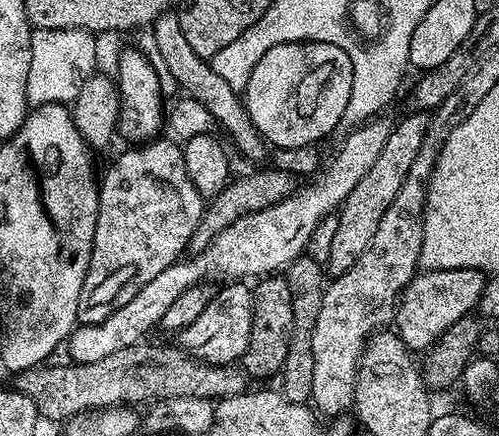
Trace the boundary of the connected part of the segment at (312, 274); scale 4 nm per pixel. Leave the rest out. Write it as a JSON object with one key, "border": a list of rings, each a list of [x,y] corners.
{"border":[[[301,255],[284,269],[288,282],[288,290],[292,290],[292,322],[294,323],[294,337],[288,346],[288,358],[284,358],[284,366],[280,373],[280,391],[288,402],[306,404],[312,394],[312,373],[314,360],[312,358],[312,330],[316,326],[316,317],[320,315],[320,302],[326,293],[328,283],[324,275],[323,265],[317,264],[308,255]]]}

